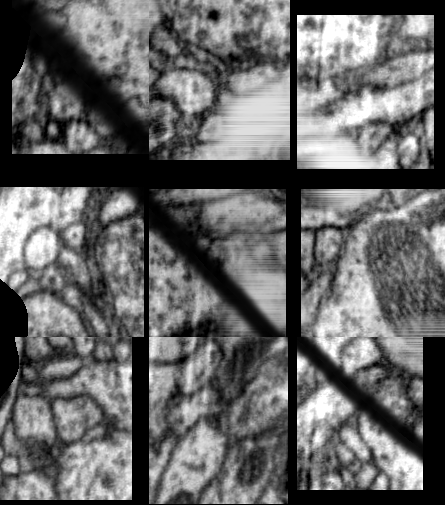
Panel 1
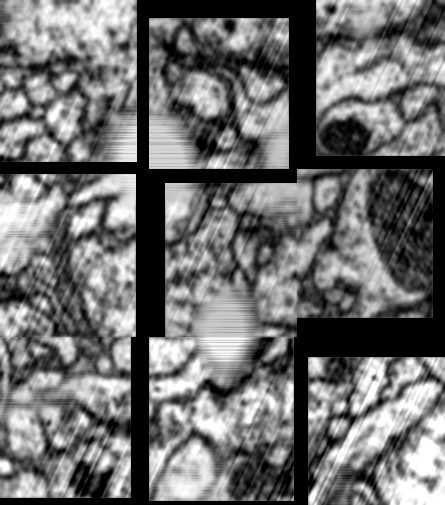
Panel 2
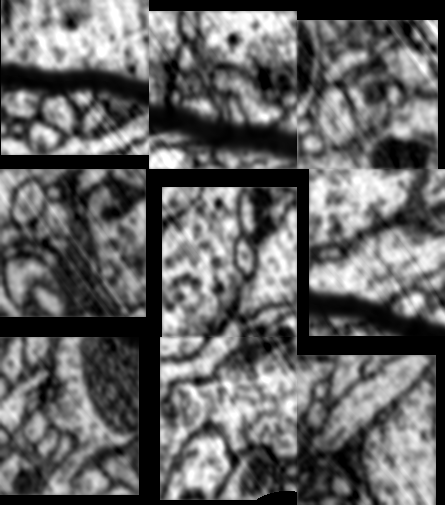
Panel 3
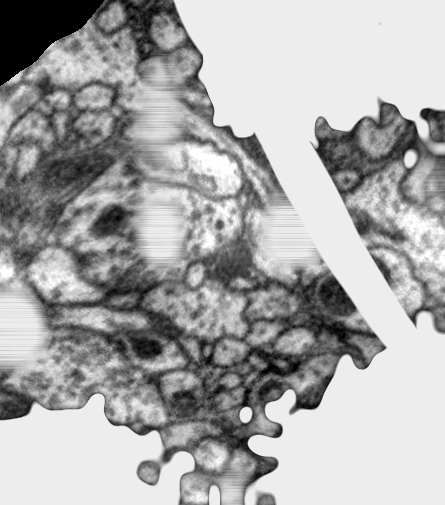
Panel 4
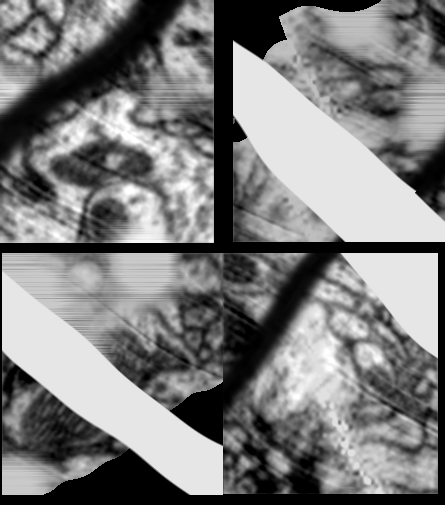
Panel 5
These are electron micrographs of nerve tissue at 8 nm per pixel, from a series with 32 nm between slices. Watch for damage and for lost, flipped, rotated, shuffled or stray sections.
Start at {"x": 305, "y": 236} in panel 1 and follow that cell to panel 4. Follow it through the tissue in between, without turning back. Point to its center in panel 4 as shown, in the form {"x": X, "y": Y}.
{"x": 262, "y": 333}

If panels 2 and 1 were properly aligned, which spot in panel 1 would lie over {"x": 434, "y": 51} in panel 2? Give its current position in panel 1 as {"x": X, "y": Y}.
{"x": 391, "y": 90}

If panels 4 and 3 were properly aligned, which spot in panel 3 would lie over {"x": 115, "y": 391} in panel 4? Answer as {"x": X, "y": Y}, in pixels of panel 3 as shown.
{"x": 296, "y": 368}

